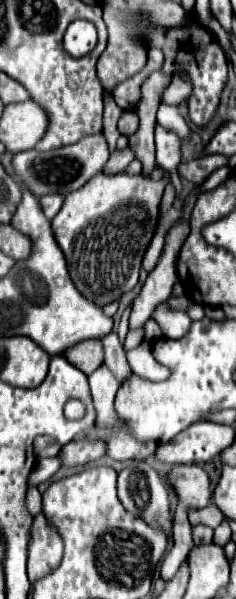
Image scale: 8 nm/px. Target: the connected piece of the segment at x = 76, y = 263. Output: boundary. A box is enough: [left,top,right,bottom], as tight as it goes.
[51,173,163,307]

